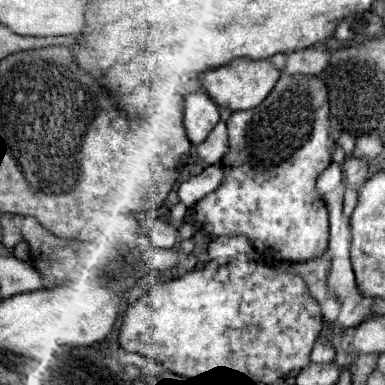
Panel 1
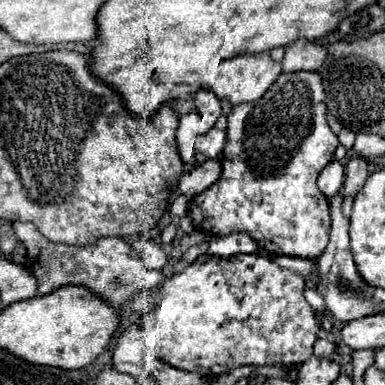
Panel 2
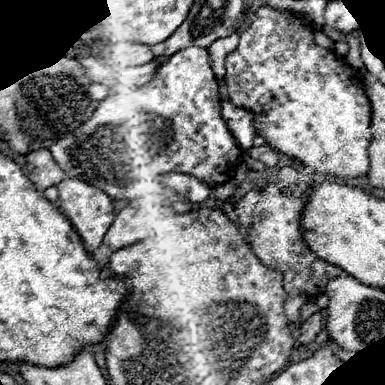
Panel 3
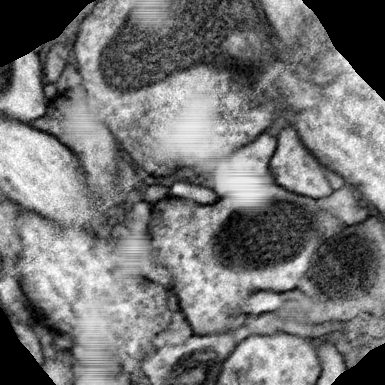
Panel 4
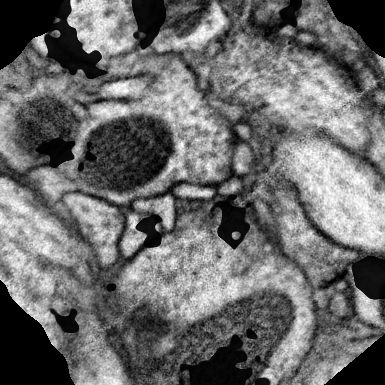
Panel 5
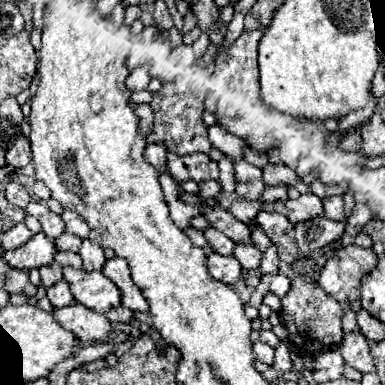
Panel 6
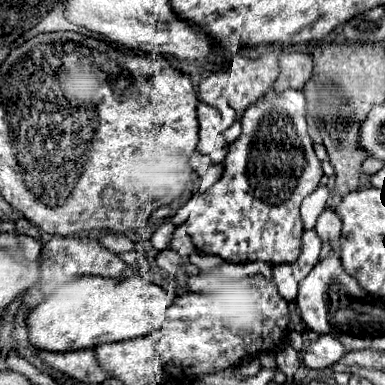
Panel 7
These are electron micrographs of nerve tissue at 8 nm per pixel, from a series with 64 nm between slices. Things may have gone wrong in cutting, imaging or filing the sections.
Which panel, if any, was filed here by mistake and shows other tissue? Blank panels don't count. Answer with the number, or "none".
6

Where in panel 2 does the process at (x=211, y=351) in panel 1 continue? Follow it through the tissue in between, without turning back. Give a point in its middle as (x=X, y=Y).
(x=248, y=311)

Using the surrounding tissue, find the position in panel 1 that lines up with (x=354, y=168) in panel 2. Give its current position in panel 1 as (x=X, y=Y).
(x=352, y=175)

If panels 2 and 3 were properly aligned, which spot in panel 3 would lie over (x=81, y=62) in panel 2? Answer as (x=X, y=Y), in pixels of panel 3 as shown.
(x=119, y=361)

